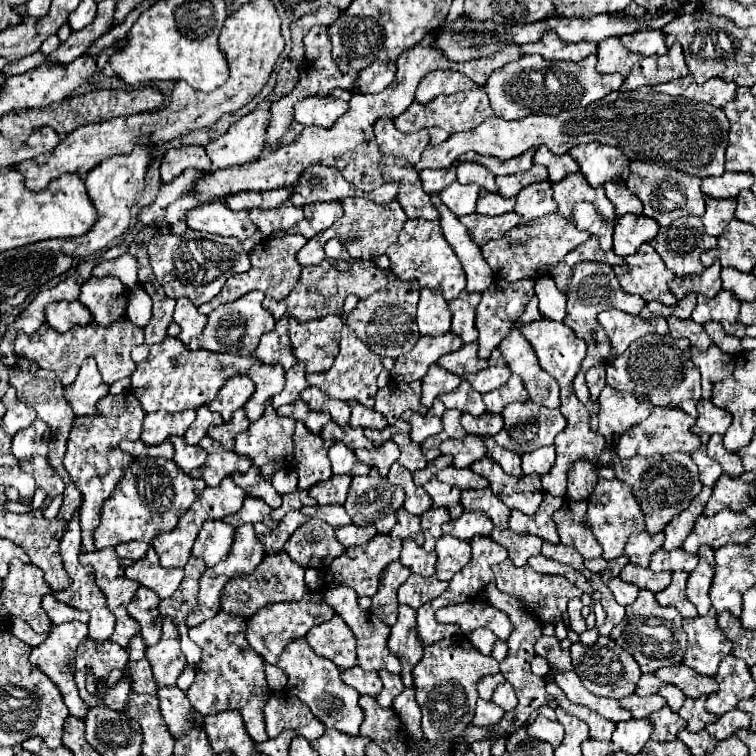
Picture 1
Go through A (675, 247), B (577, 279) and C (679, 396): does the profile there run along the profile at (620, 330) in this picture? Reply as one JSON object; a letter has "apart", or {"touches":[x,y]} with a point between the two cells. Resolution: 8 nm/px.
{"A":"apart","B":{"touches":[604,329]},"C":{"touches":[639,338]}}

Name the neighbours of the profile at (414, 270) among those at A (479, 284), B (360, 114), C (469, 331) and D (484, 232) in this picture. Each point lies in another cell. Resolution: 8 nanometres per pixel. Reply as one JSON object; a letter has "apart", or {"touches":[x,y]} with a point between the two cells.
{"A":{"touches":[454,252]},"B":{"touches":[424,218]},"C":{"touches":[457,296]},"D":"apart"}

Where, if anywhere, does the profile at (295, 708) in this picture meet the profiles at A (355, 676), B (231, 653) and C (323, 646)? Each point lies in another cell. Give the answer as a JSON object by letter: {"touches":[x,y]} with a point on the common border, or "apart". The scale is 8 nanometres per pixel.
{"A":"apart","B":{"touches":[263,716]},"C":"apart"}

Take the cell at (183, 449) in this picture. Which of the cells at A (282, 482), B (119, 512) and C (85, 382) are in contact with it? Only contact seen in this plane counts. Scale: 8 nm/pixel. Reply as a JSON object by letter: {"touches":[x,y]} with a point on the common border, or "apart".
{"A":"apart","B":{"touches":[181,469]},"C":"apart"}

